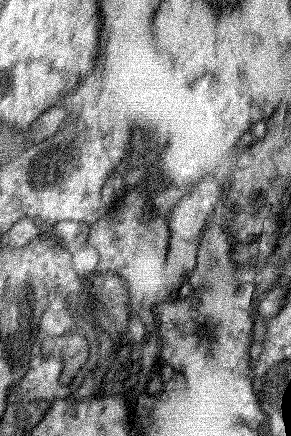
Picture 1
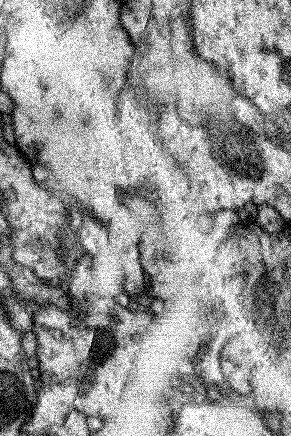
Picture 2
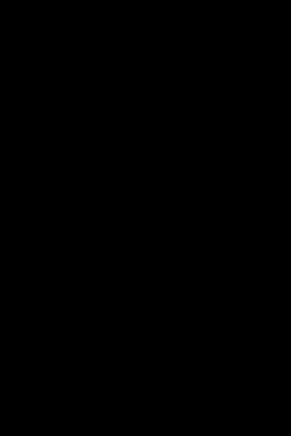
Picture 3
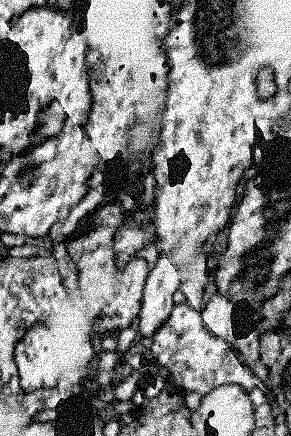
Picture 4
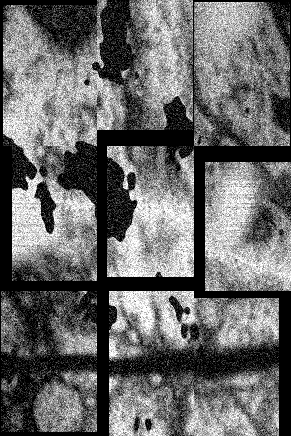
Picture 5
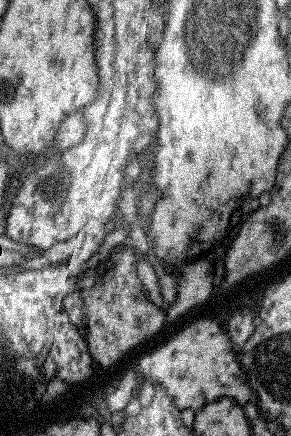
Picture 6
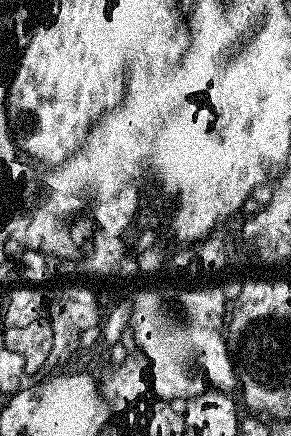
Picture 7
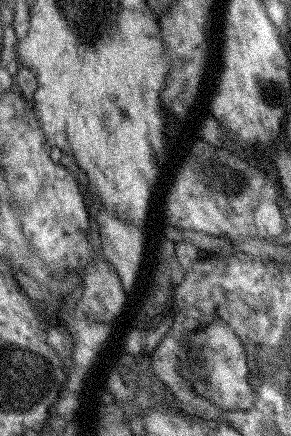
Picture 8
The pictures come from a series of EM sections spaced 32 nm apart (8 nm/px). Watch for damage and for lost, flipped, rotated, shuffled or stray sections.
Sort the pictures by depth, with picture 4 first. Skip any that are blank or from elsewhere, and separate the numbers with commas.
4, 6, 8, 5, 1, 2, 7

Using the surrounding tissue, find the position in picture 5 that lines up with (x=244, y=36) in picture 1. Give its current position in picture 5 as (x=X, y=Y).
(x=46, y=66)

